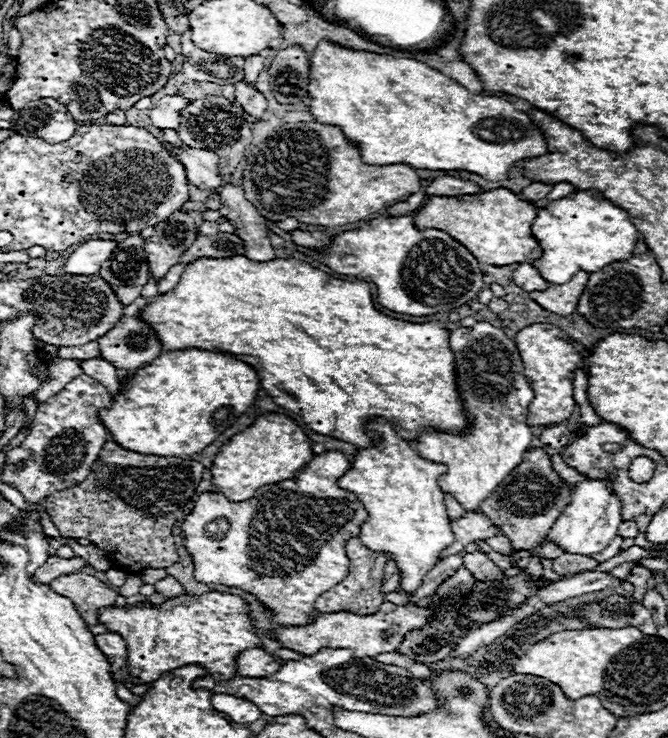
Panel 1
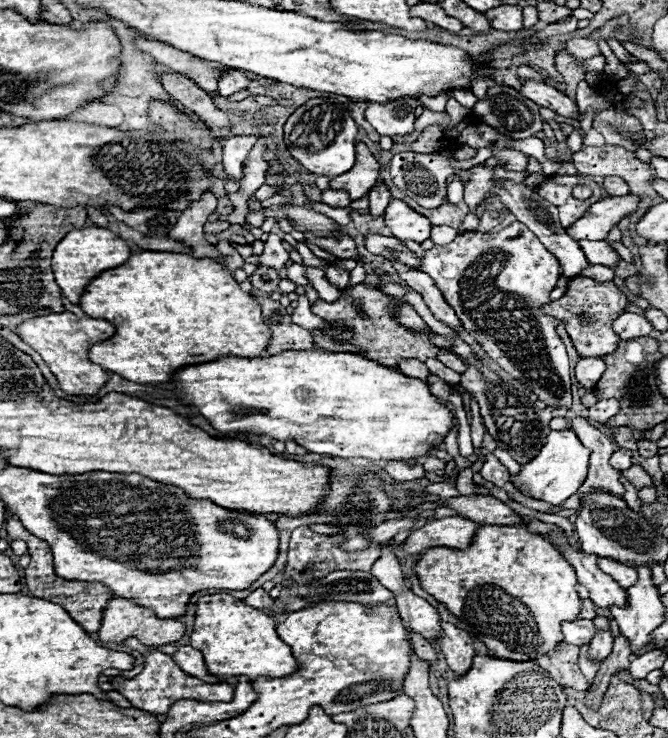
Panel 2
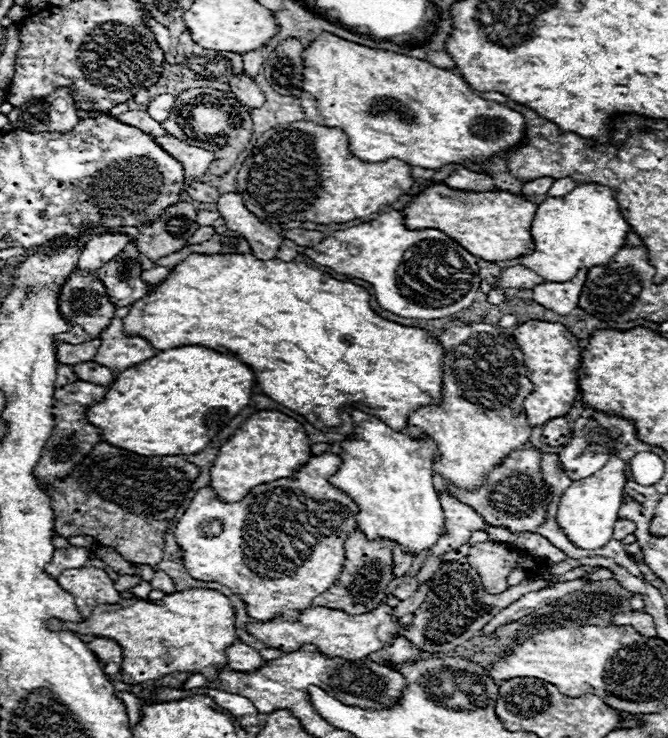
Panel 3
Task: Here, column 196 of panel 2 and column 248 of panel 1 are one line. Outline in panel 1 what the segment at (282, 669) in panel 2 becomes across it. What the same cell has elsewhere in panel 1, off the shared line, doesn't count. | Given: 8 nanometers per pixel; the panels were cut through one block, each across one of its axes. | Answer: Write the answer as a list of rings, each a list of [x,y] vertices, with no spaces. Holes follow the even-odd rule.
[[[208,592],[202,596],[178,596],[162,606],[136,604],[134,608],[104,608],[98,612],[98,622],[106,624],[126,642],[126,668],[134,684],[158,680],[164,672],[184,664],[200,664],[214,678],[234,678],[236,658],[242,650],[262,648],[258,630],[250,618],[250,604],[240,596]]]

